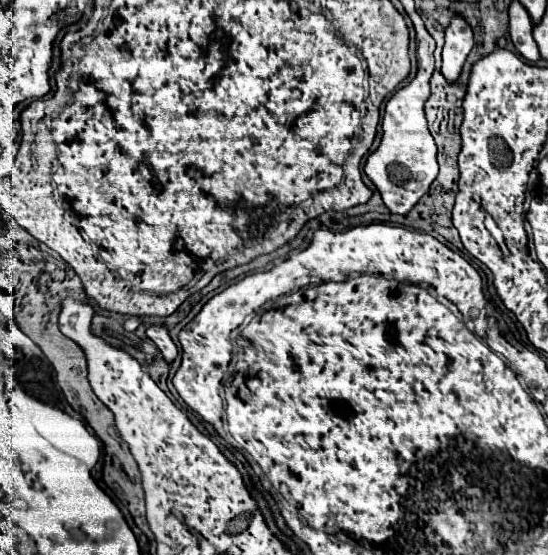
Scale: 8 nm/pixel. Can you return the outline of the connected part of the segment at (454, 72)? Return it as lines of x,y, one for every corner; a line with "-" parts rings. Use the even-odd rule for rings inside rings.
454,17
446,29
446,45
442,51
442,75
448,83
456,83
468,53
472,51
472,29
462,17

